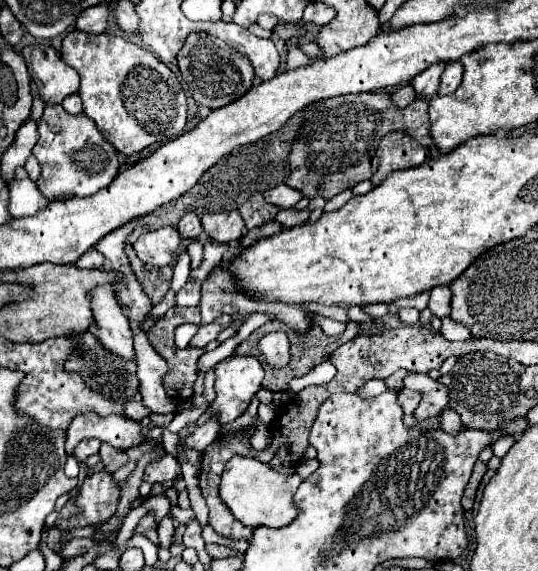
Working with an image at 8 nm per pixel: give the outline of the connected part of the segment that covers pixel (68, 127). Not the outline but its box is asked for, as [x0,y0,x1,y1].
[33,105,119,197]

